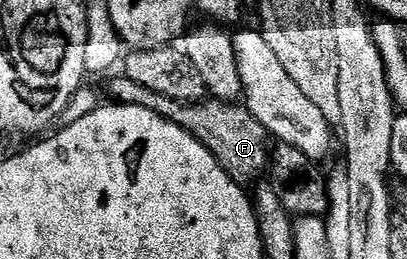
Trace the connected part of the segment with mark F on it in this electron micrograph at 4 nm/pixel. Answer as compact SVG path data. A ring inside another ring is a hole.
M125 78L112 81L110 92L115 101L144 106L144 110L152 110L165 120L171 120L176 126L188 130L205 148L212 150L214 157L237 184L253 185L261 181L271 167L272 137L265 126L250 113L250 109L241 103L213 98L207 98L201 103L182 103L162 93L154 93Z

